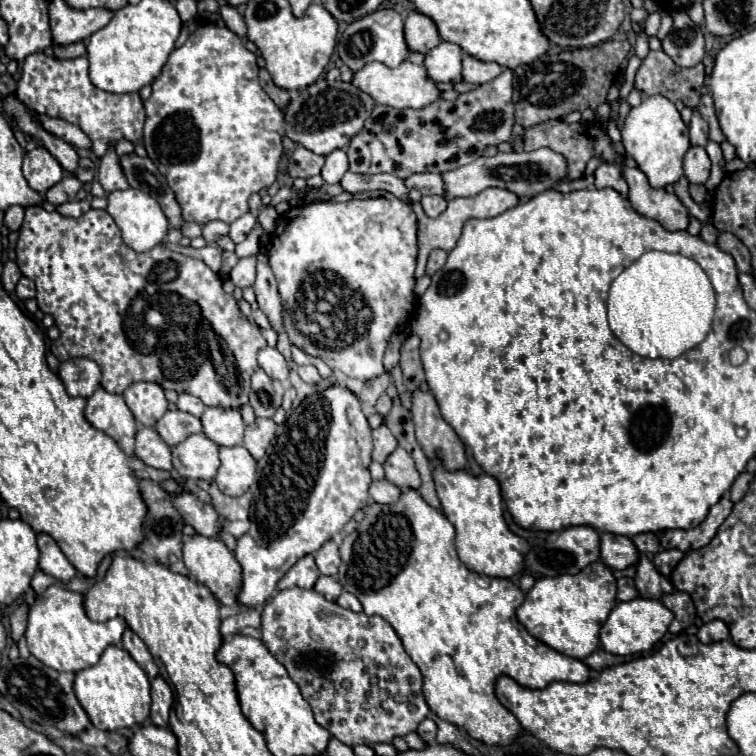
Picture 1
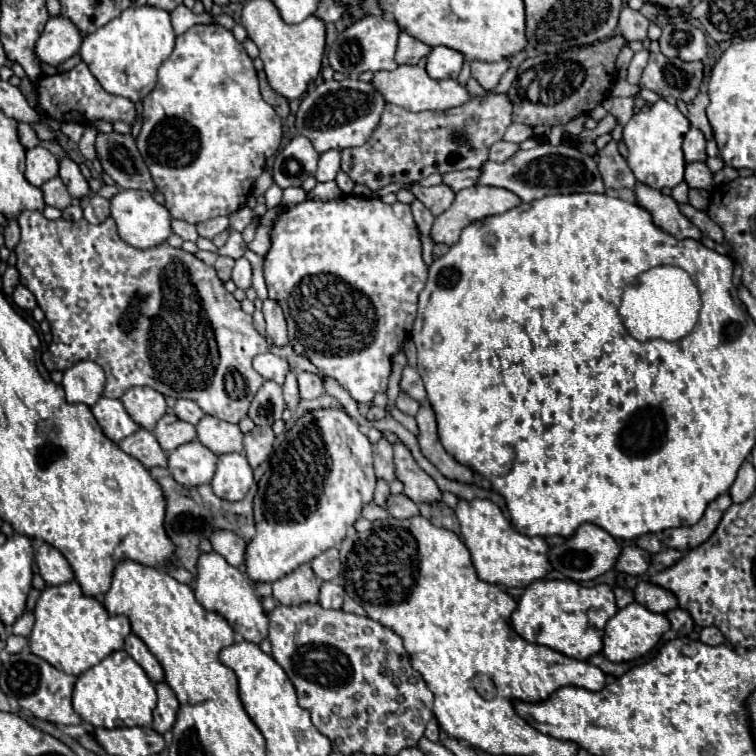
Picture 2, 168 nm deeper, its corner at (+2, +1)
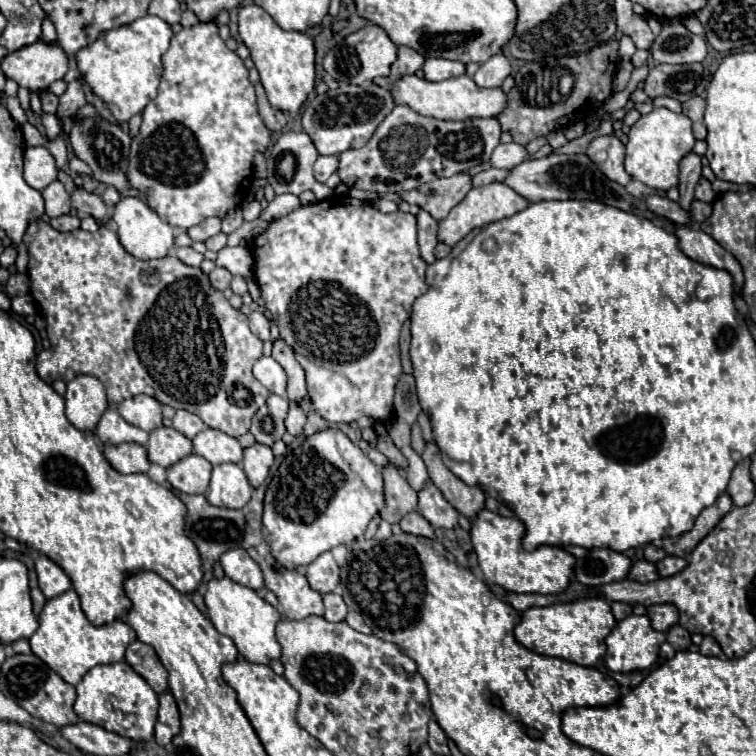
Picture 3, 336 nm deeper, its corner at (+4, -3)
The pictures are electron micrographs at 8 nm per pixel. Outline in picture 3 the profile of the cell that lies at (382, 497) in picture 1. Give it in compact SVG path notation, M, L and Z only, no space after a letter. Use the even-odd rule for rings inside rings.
M408 513L402 521L400 527L404 533L412 533L412 535L420 535L420 537L428 537L434 539L434 529L432 525L420 515L420 513Z

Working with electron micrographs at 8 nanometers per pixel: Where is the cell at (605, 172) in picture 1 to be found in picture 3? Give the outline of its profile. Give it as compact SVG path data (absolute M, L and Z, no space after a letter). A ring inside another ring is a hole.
M616 135L594 137L586 149L586 155L592 159L592 163L596 163L596 167L604 175L608 175L608 179L612 179L620 185L630 183L630 175L624 171L626 149Z

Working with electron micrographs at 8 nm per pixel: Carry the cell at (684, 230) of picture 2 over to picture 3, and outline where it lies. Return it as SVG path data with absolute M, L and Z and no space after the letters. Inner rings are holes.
M676 227L676 237L680 239L680 249L690 259L728 271L734 279L734 293L742 291L744 277L742 277L740 263L728 251L724 251L710 235L706 235L698 227L696 227L696 231L690 227Z

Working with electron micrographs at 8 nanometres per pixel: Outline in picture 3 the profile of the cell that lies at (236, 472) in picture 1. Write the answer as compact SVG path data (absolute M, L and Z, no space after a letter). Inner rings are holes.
M222 463L212 469L210 487L206 499L216 507L242 509L252 495L252 485L248 483L244 471L236 463Z

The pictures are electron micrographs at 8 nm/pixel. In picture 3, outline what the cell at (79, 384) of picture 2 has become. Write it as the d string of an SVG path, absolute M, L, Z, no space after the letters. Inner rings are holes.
M78 375L68 383L66 417L76 429L96 433L96 425L106 409L106 389L96 377Z

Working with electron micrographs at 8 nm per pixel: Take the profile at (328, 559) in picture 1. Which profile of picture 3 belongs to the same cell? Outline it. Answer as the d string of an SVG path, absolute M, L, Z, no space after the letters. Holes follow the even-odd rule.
M326 551L318 559L314 559L306 569L306 579L314 591L320 595L332 593L340 583L340 569L332 559L332 553Z

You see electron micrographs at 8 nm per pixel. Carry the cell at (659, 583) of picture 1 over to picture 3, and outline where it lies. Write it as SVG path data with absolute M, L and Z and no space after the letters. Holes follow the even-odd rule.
M668 603L652 605L652 607L648 607L648 617L650 617L652 627L656 631L666 633L672 625L678 623L678 609L674 605L668 605Z

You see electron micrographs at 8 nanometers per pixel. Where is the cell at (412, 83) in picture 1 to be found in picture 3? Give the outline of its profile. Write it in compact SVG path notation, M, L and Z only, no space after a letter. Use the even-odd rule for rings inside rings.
M406 75L404 79L400 79L400 83L394 85L392 93L398 105L404 103L420 115L434 117L434 119L446 119L446 121L466 121L474 117L498 117L508 101L502 89L480 89L468 75L460 75L456 79L446 79L438 83L426 81L416 75Z

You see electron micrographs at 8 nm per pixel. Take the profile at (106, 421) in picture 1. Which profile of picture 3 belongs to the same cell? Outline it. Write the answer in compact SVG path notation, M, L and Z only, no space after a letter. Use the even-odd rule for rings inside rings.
M108 409L100 423L98 423L98 431L96 431L100 443L104 445L118 445L118 443L140 443L146 445L148 443L148 433L126 423L116 409Z

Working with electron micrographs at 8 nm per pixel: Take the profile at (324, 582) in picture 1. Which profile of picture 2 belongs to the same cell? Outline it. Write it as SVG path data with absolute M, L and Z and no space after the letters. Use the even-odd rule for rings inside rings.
M324 581L320 585L320 599L318 599L318 603L324 609L340 609L342 601L344 601L344 587L342 585L332 583L332 581Z

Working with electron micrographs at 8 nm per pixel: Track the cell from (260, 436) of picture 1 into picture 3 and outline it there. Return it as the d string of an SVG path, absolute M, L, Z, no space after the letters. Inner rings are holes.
M256 443L248 449L244 449L242 467L244 467L244 473L246 473L246 477L248 477L248 481L254 489L264 483L272 463L274 463L274 455L272 455L270 447L264 447L264 445Z

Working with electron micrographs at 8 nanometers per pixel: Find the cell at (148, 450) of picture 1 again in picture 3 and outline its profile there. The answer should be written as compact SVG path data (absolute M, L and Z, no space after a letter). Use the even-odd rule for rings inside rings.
M120 443L120 445L104 445L104 457L108 463L120 473L146 473L150 469L150 461L146 455L146 447L138 443Z

